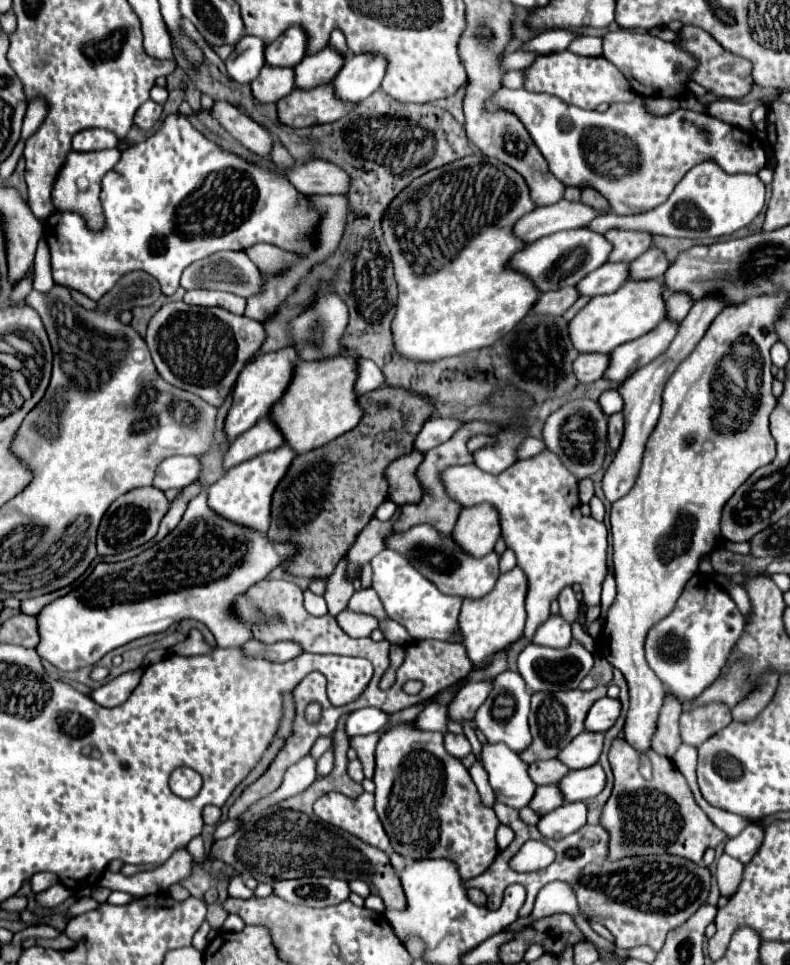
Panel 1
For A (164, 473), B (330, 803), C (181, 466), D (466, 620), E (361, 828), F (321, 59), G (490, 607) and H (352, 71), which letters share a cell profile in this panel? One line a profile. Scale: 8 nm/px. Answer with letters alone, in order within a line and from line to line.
A C
B E
D G
F
H

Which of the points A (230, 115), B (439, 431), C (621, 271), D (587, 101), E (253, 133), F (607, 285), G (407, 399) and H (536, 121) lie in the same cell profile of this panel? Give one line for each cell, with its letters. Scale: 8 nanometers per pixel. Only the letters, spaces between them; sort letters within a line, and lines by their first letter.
A E
B
C F
D
G
H

